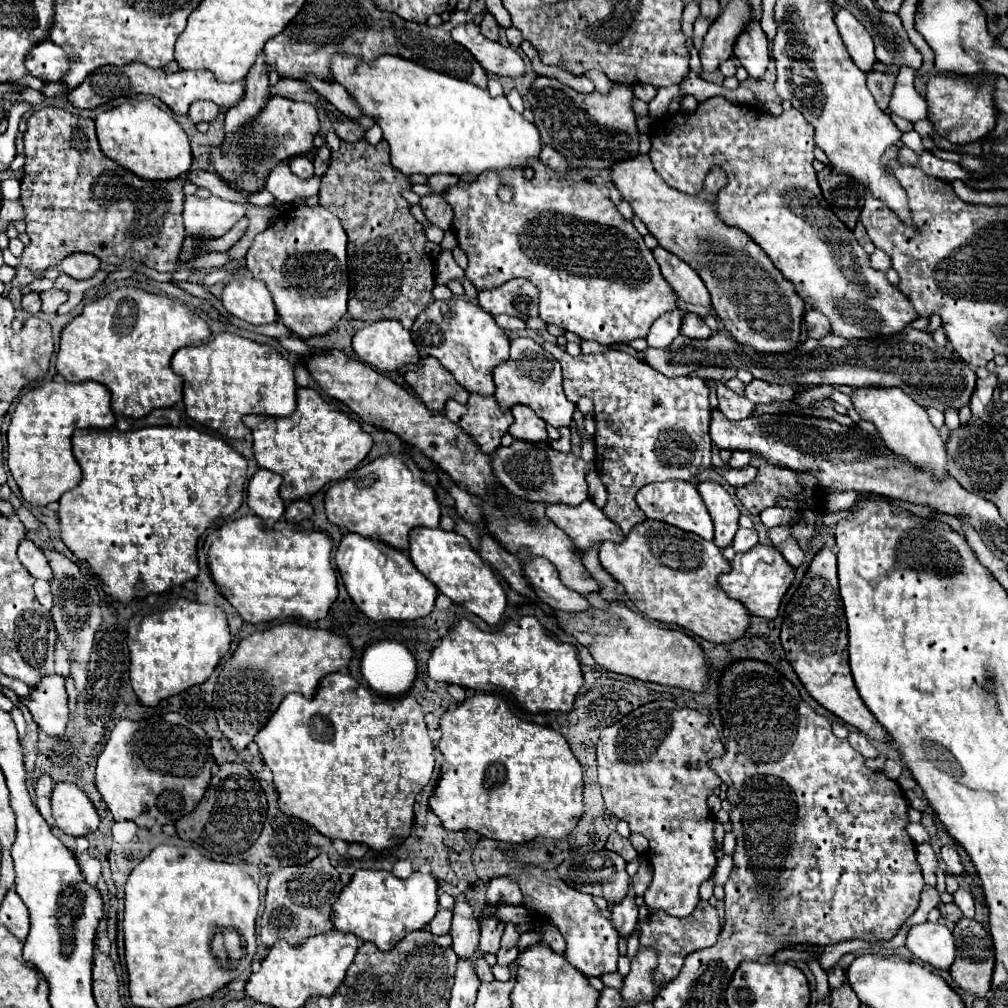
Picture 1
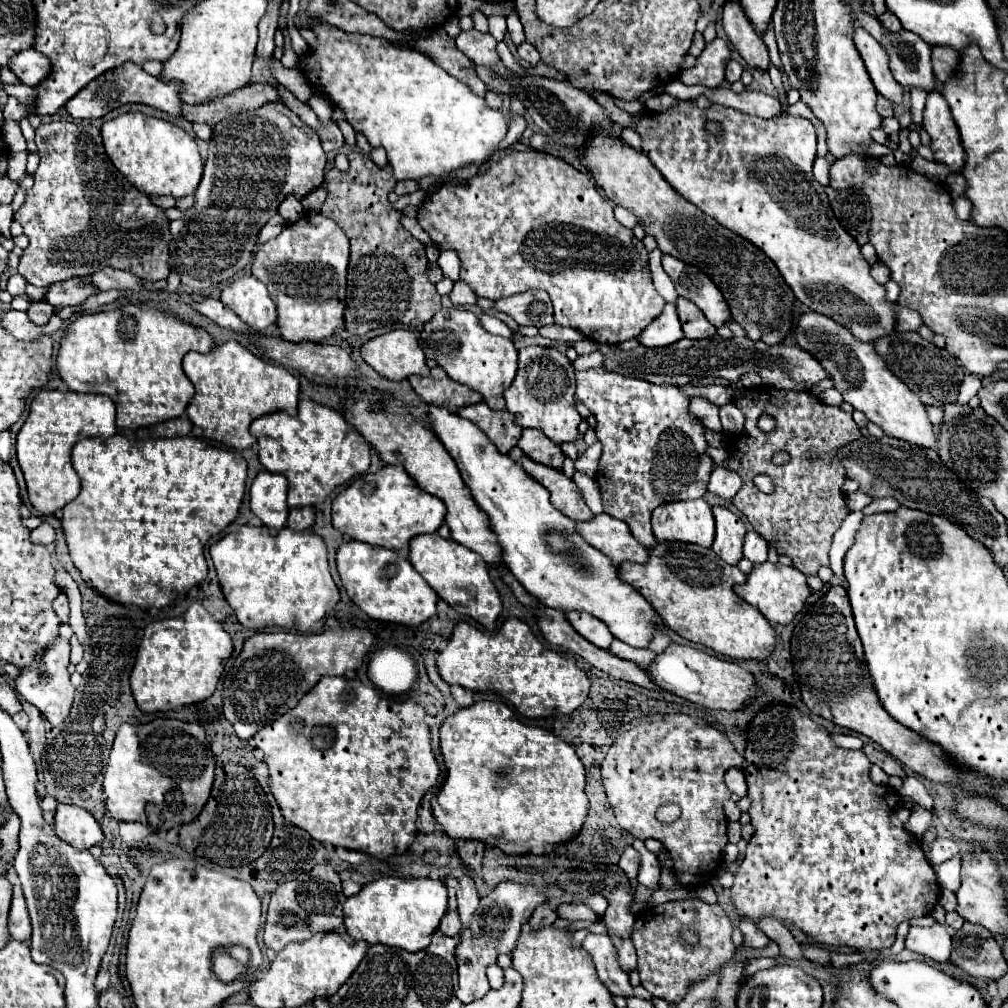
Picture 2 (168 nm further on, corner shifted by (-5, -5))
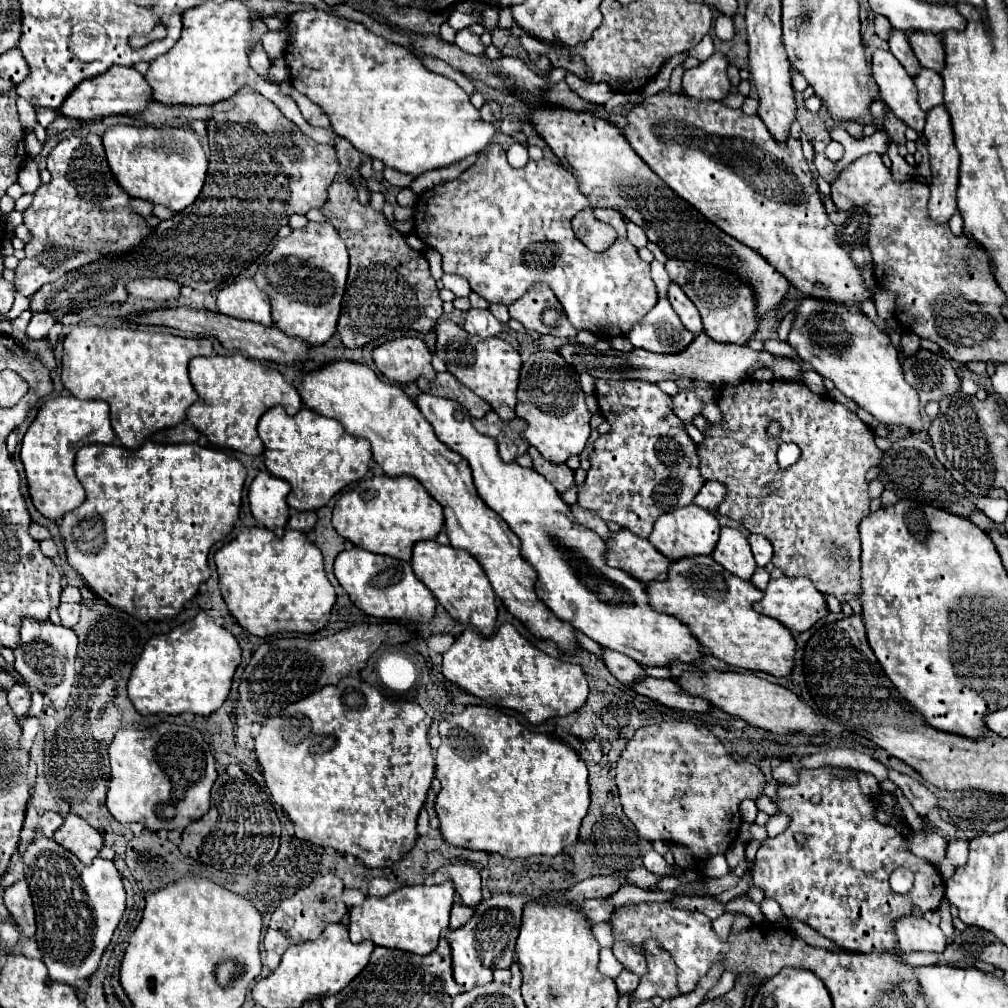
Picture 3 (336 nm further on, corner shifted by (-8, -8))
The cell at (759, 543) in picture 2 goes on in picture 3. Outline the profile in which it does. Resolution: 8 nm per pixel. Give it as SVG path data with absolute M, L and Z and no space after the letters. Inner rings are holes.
M748 535L748 543L752 547L754 559L758 567L766 567L772 559L772 545L764 535Z

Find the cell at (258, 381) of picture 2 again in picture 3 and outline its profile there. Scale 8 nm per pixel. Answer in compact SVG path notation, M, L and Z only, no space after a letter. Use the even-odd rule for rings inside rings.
M210 355L196 357L190 361L190 381L198 393L198 401L188 407L188 421L208 437L212 445L230 447L244 455L260 455L264 451L263 442L256 433L260 417L274 405L282 405L290 415L302 409L302 399L298 391L286 383L286 379L256 359L236 355Z

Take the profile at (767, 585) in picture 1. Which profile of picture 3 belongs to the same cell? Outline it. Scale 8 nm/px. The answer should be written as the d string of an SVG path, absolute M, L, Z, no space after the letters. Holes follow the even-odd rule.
M780 577L780 579L770 579L768 589L764 591L764 599L754 605L754 611L780 621L784 627L788 627L794 633L802 633L828 615L828 605L826 605L824 595L812 585L810 579Z

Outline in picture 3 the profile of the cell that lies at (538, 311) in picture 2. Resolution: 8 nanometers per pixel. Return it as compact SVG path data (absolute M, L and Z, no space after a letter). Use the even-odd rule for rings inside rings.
M544 283L534 285L524 297L510 305L510 317L536 333L554 337L574 337L578 333L568 321L558 297Z

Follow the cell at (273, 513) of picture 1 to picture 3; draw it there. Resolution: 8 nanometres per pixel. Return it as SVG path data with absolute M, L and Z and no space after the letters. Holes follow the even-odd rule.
M268 471L258 473L248 489L248 501L254 519L270 531L284 531L288 523L288 493L288 481L274 477Z

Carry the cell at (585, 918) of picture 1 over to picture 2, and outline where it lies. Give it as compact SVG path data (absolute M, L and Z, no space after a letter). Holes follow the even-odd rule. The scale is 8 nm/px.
M589 932L583 942L583 950L591 954L597 976L611 994L625 996L625 998L633 996L629 974L621 970L621 964L617 962L617 948L613 946L609 936L599 936Z

